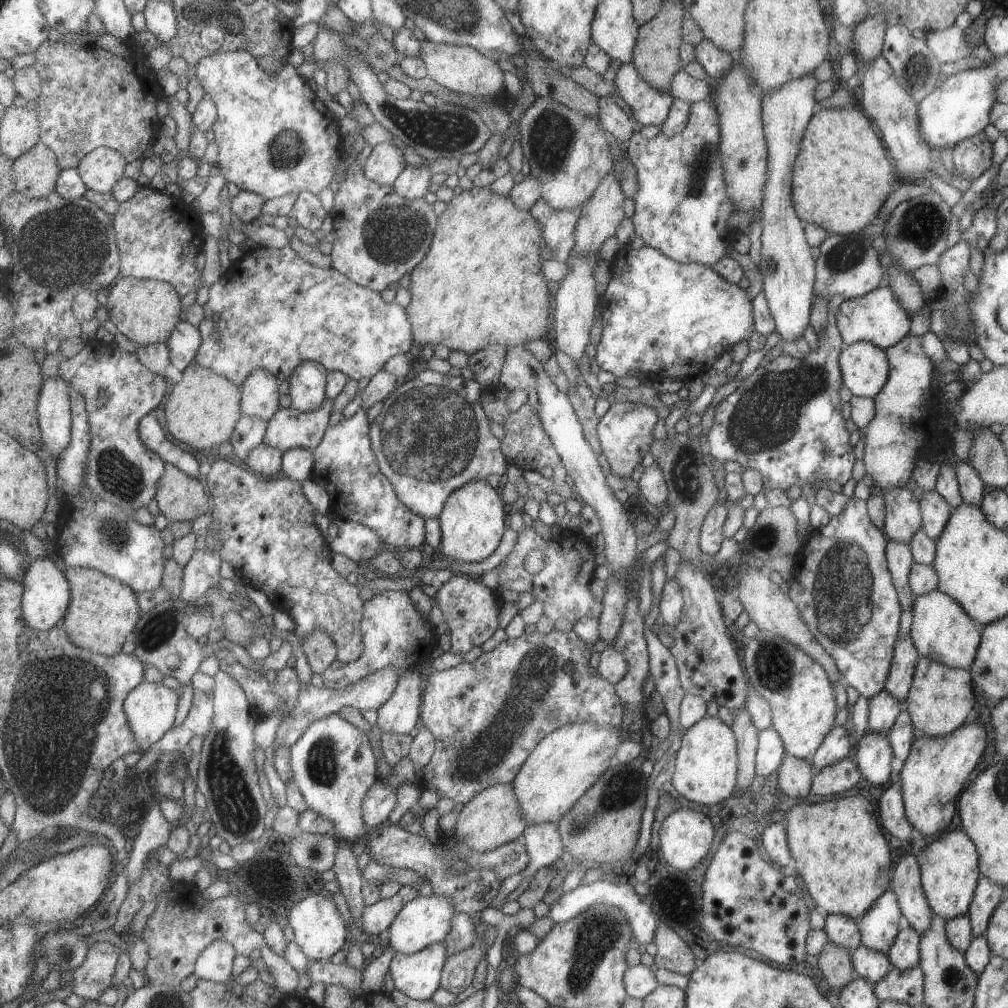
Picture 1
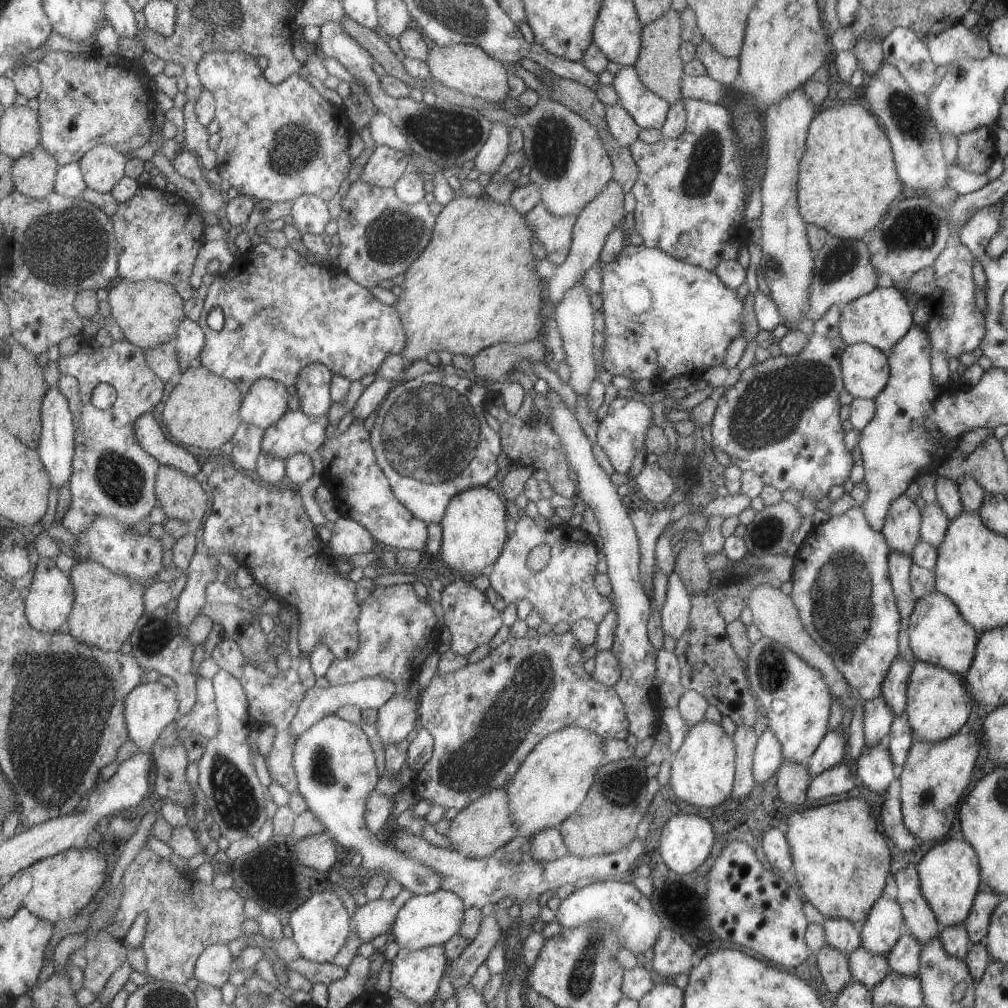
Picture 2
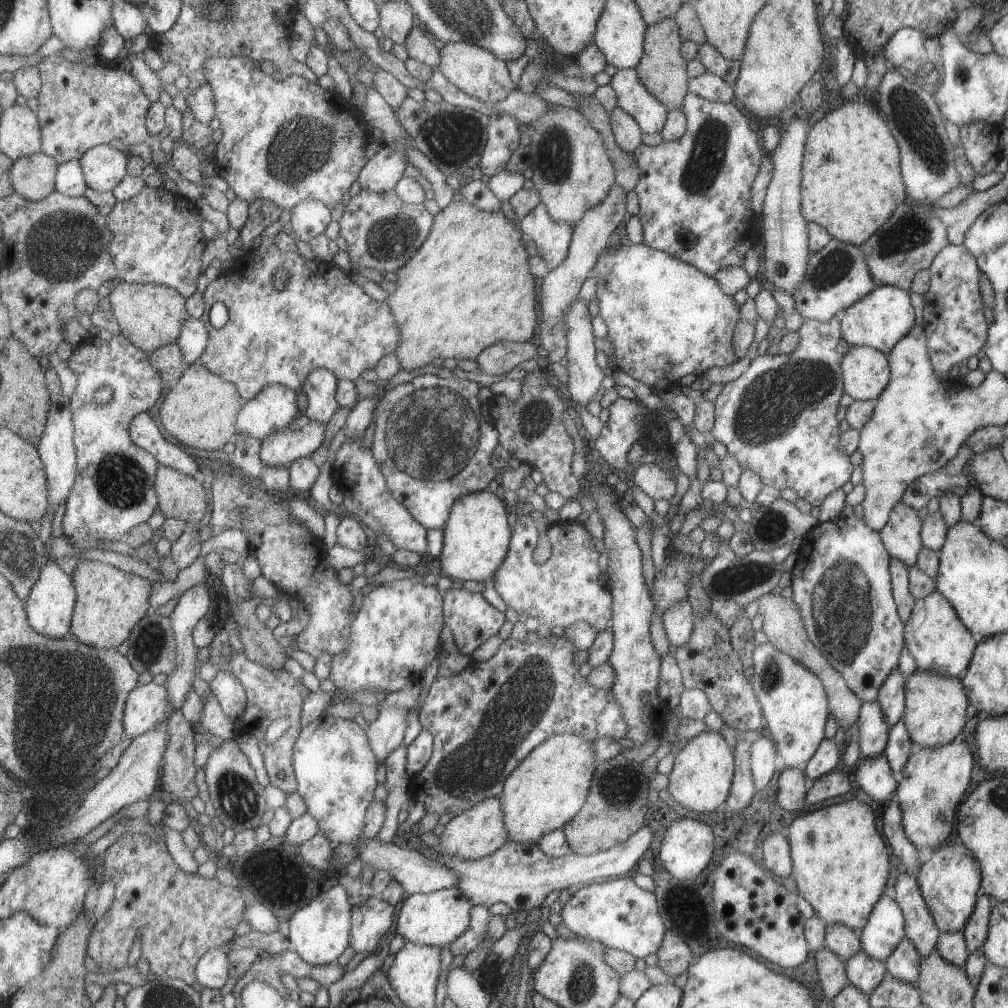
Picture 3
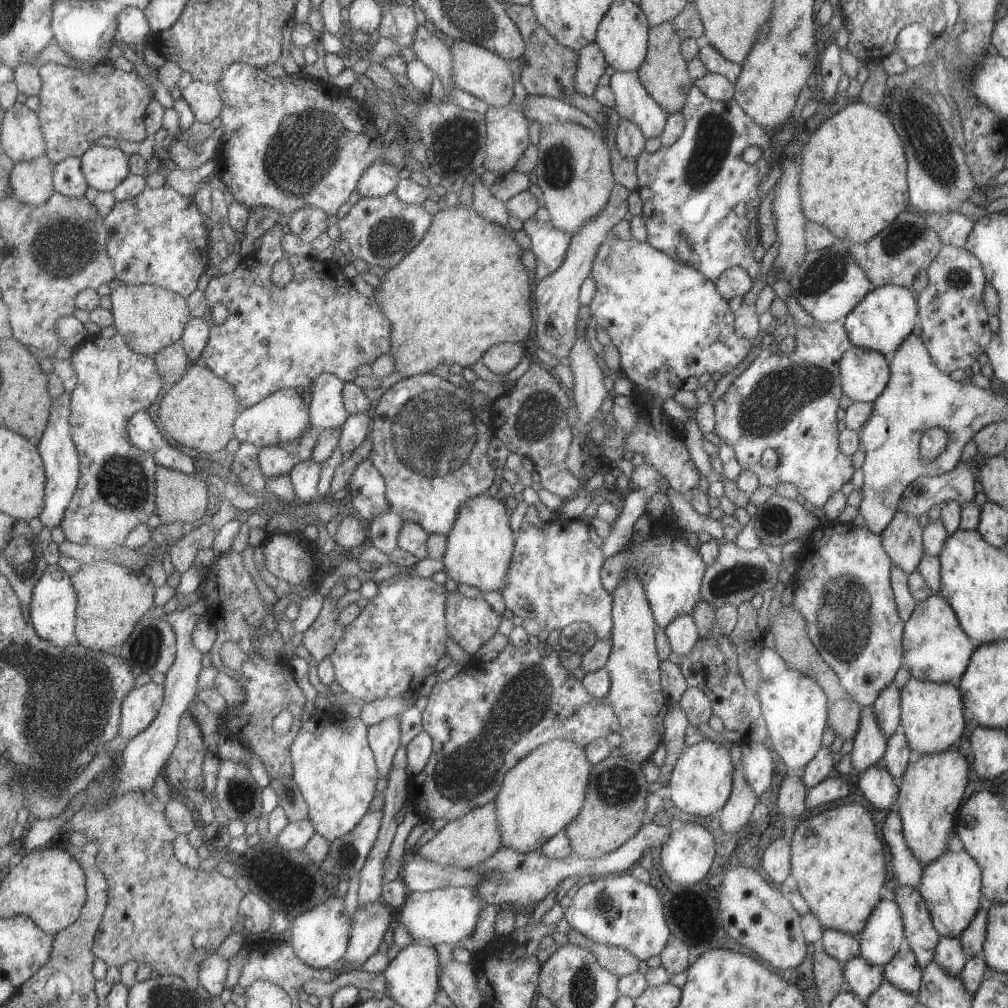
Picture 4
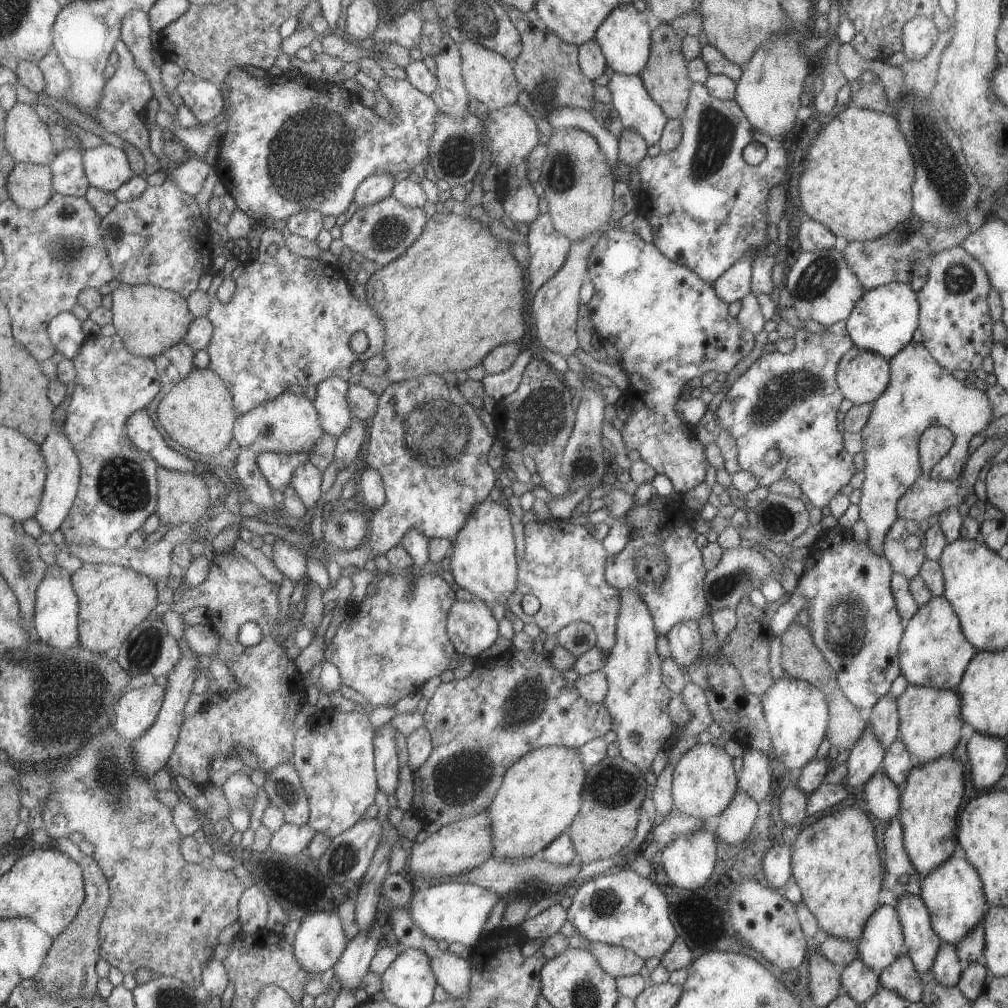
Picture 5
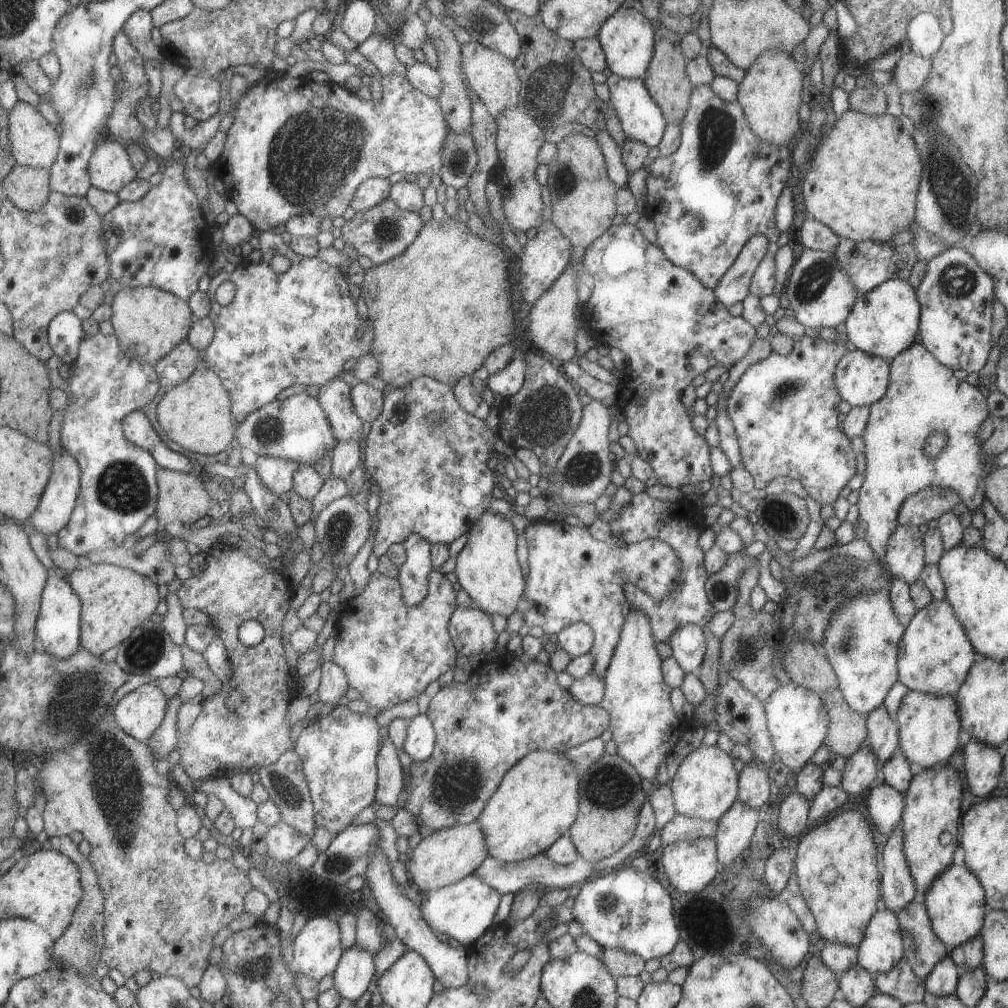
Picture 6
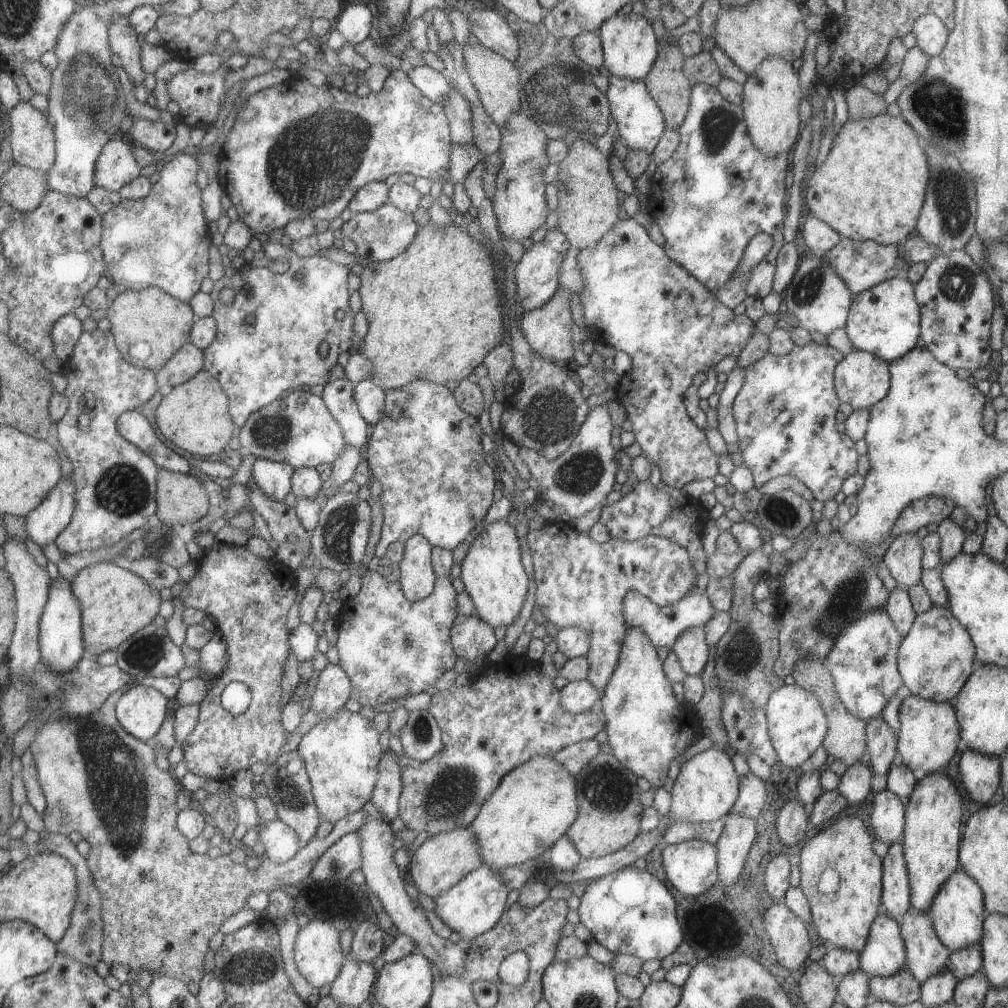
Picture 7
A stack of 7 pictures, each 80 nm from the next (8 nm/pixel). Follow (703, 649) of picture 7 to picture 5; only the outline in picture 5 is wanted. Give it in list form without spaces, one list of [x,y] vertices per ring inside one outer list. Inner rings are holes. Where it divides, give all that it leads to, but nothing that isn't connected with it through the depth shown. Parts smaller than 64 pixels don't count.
[[[683,619],[668,628],[664,634],[668,640],[671,658],[683,670],[701,654],[701,637],[697,621]]]

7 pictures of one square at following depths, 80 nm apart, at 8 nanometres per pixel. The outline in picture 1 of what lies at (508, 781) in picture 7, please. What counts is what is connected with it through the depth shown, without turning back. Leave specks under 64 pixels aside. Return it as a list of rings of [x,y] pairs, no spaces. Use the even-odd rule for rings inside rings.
[[[595,722],[562,725],[547,734],[525,758],[511,783],[527,826],[539,822],[557,824],[561,816],[569,812],[571,806],[593,785],[597,776],[614,763],[613,754],[619,742],[622,739],[615,730]]]

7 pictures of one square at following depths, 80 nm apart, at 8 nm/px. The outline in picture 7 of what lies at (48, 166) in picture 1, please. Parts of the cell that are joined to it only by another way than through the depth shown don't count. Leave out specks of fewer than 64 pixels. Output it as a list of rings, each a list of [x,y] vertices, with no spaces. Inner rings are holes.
[[[13,165],[1,180],[1,199],[20,211],[37,210],[51,191],[47,171]]]

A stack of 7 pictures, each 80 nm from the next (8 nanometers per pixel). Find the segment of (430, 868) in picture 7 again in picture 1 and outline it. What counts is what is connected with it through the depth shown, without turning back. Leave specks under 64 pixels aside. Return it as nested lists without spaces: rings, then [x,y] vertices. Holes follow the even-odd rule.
[[[511,783],[489,786],[467,802],[455,820],[455,836],[475,852],[489,852],[520,839],[527,822],[521,816]]]

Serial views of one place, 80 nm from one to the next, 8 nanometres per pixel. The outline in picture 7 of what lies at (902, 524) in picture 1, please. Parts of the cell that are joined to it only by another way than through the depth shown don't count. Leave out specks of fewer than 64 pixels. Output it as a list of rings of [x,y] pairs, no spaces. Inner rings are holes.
[[[915,533],[893,537],[881,558],[897,585],[909,588],[920,582],[922,548]]]

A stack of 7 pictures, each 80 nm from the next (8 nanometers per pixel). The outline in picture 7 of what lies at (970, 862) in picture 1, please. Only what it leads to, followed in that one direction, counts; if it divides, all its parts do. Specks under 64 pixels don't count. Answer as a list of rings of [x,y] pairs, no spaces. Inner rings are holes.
[[[963,869],[955,870],[939,886],[931,899],[927,912],[932,918],[932,925],[937,938],[950,951],[979,943],[983,934],[982,922],[988,914],[980,886]]]

